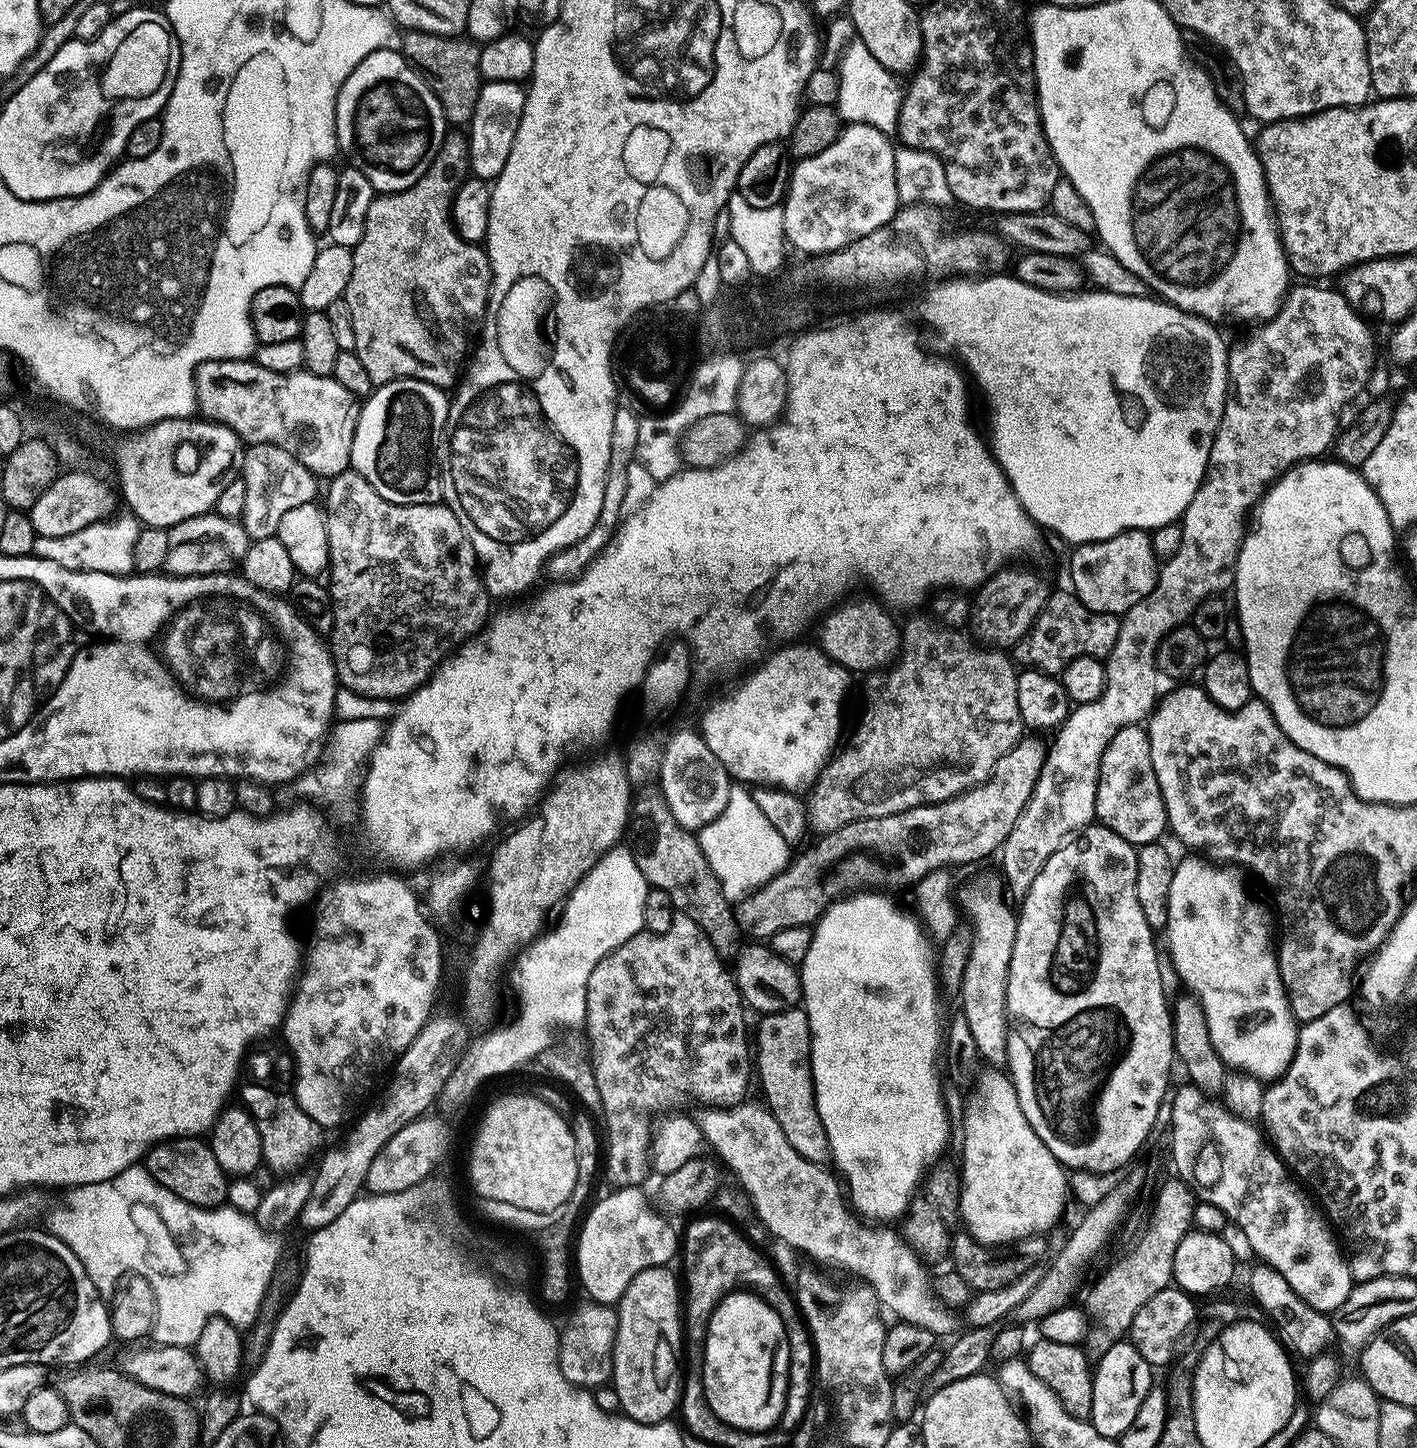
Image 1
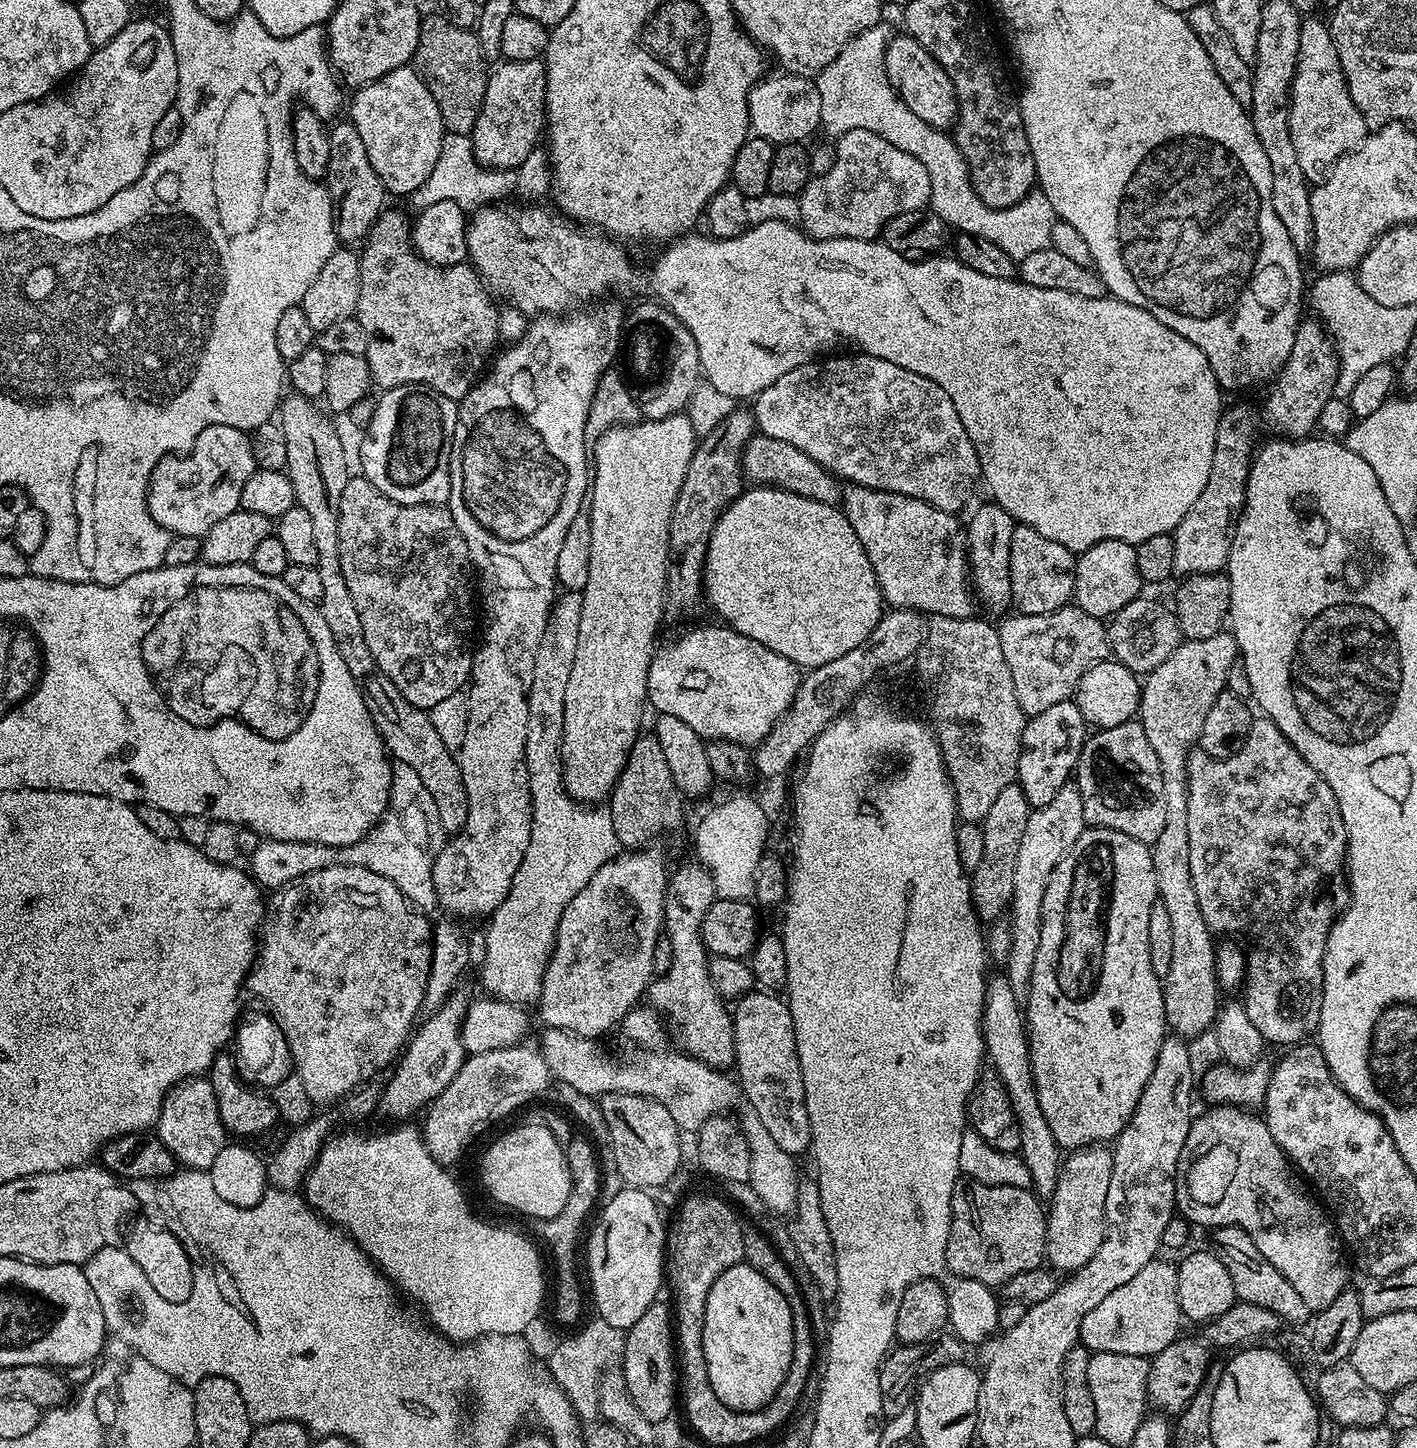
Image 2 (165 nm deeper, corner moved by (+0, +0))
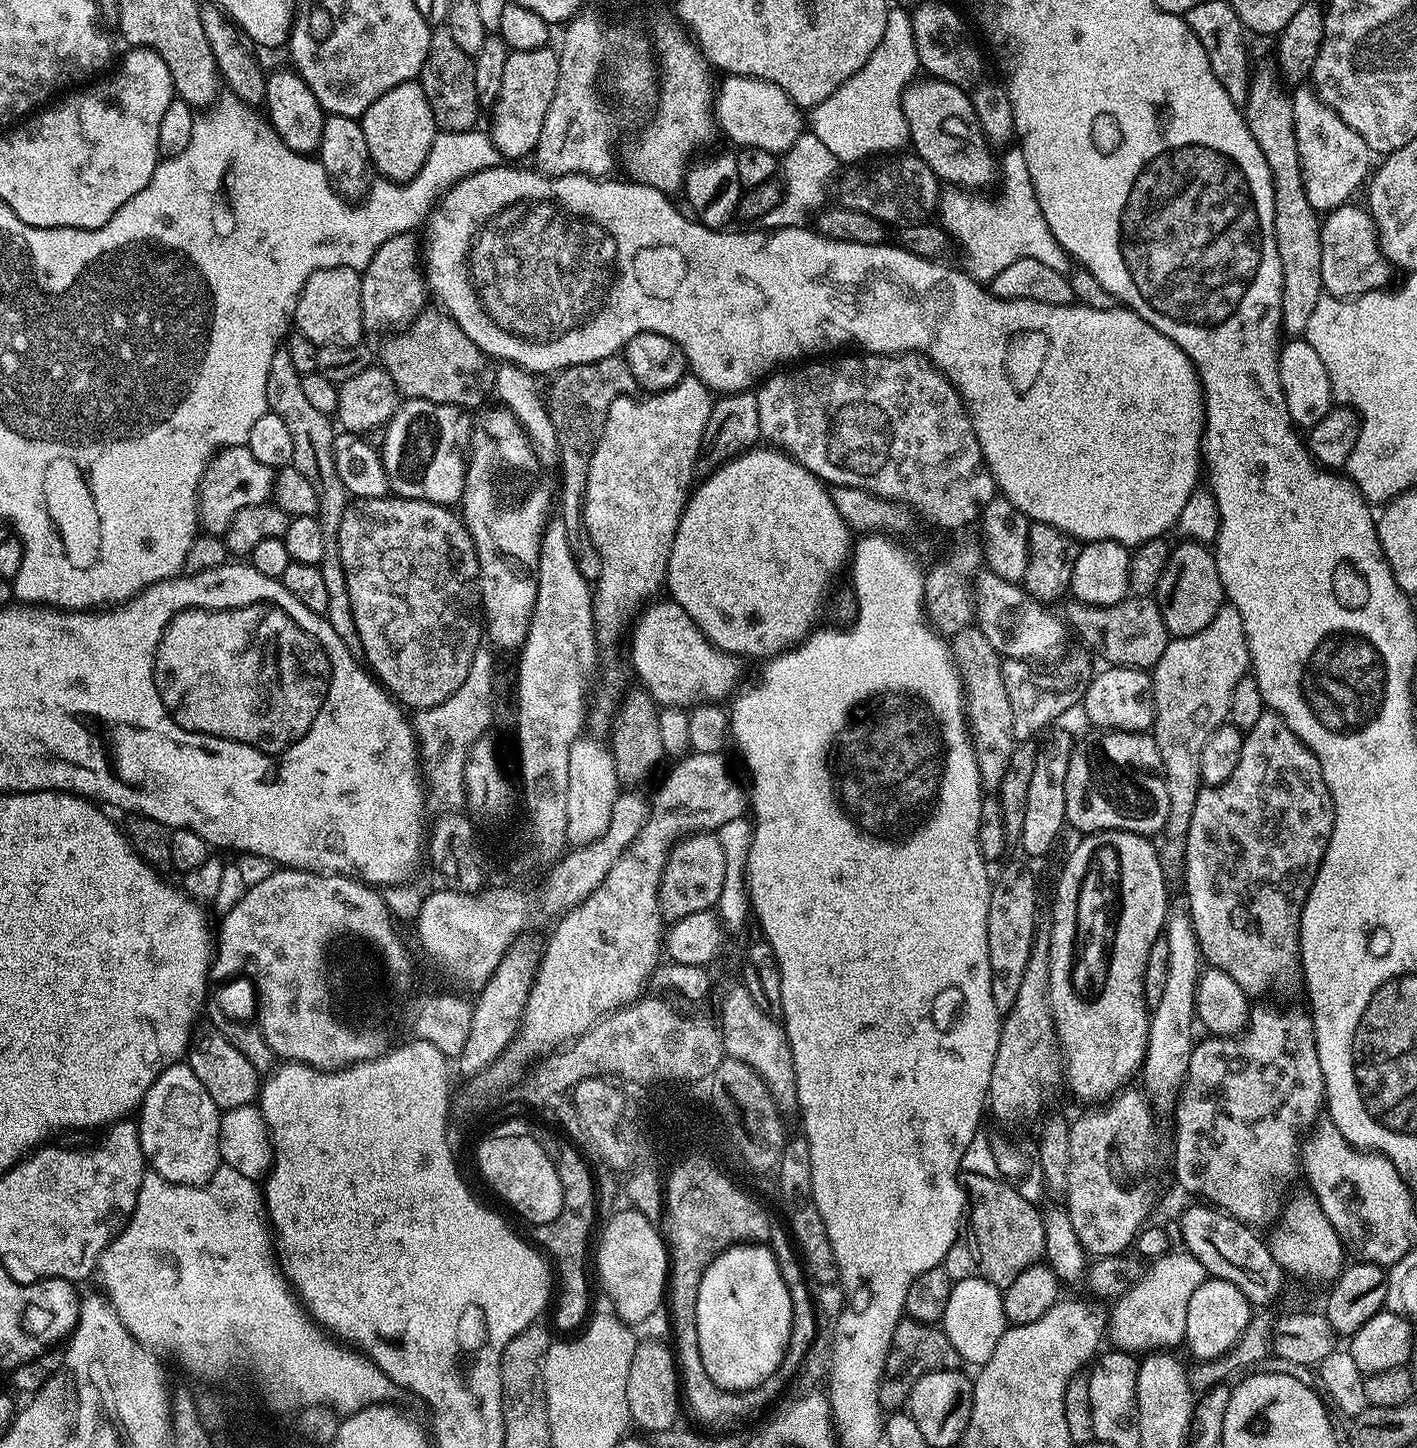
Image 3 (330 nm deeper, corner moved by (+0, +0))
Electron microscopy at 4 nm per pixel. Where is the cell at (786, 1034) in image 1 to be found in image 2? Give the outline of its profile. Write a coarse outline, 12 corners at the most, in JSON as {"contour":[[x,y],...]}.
{"contour":[[753,990],[734,1008],[747,1107],[793,1158],[809,1151],[792,1011]]}

